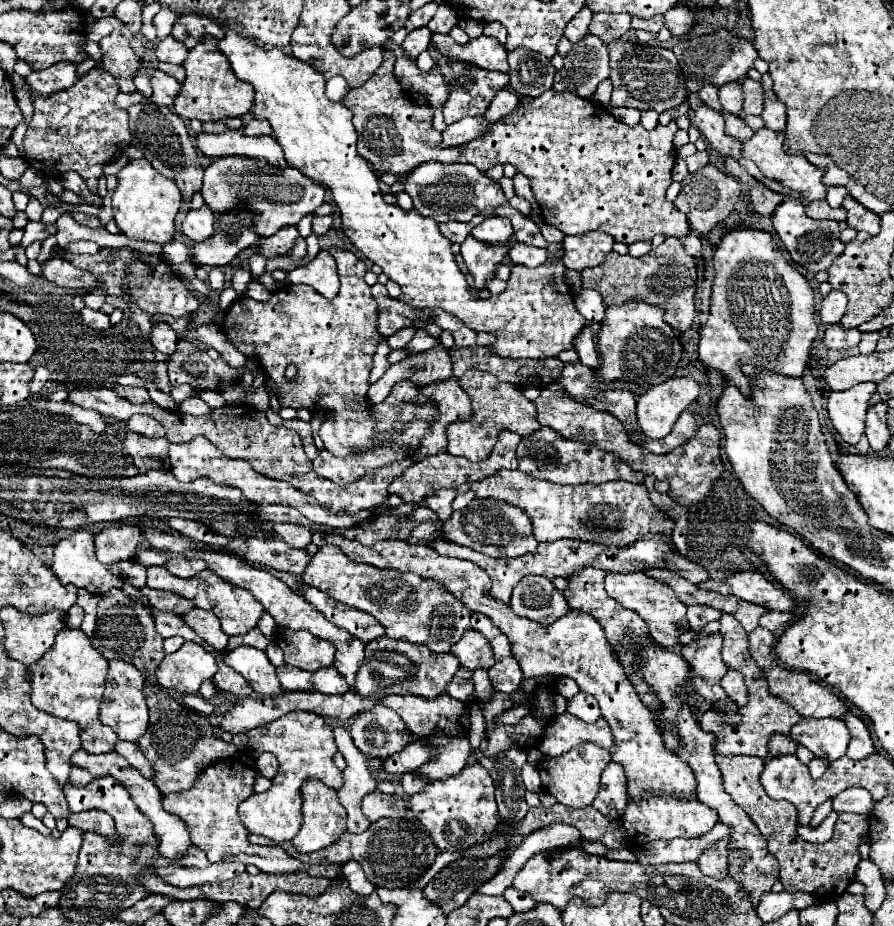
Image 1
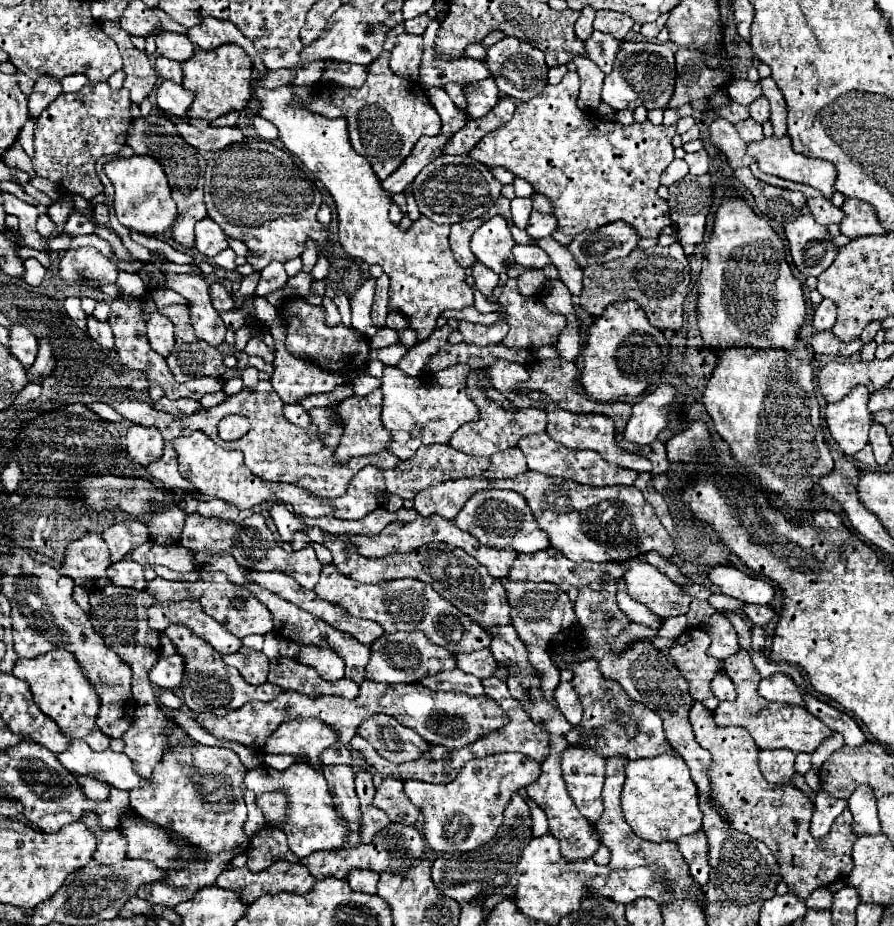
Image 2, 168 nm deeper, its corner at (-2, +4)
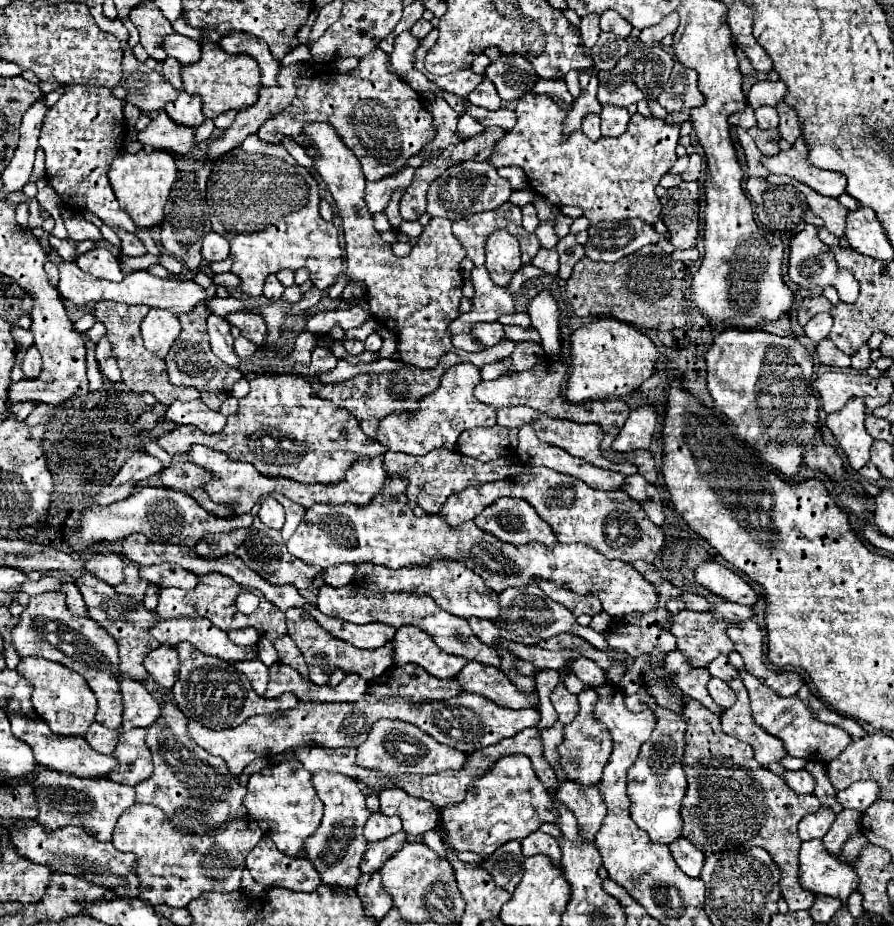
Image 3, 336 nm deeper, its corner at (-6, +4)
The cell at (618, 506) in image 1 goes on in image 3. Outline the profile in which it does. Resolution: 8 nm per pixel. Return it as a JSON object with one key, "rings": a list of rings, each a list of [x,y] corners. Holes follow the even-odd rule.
{"rings":[[[524,465],[522,473],[506,481],[494,481],[490,485],[478,485],[474,489],[464,489],[462,493],[450,497],[442,507],[446,521],[454,527],[464,521],[478,517],[488,505],[500,497],[518,497],[528,501],[536,513],[550,523],[560,543],[584,543],[606,555],[608,559],[620,559],[632,563],[642,559],[652,563],[664,547],[664,533],[656,527],[644,513],[644,509],[630,499],[624,491],[598,491],[588,487],[576,477],[562,475],[548,467],[531,467]]]}

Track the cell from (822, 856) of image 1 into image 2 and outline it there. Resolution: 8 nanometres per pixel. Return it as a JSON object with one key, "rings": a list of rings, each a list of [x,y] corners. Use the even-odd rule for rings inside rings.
{"rings":[[[698,701],[690,709],[690,723],[696,741],[712,753],[710,781],[712,781],[712,801],[718,813],[722,813],[734,829],[756,837],[766,843],[780,865],[780,875],[786,881],[790,893],[798,897],[808,897],[818,887],[828,887],[834,881],[844,881],[850,875],[852,845],[854,837],[850,829],[852,813],[842,811],[826,837],[814,839],[808,831],[812,817],[812,801],[796,787],[774,789],[766,783],[758,767],[758,747],[754,745],[750,733],[742,727],[718,727],[712,719],[712,711]]]}

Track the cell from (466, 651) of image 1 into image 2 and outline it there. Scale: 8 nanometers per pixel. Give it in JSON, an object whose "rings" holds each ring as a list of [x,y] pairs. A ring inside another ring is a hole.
{"rings":[[[484,647],[484,649],[478,649],[474,653],[458,653],[456,655],[456,665],[464,673],[472,673],[478,679],[486,679],[486,677],[492,677],[494,675],[496,659],[490,653],[490,649]]]}

